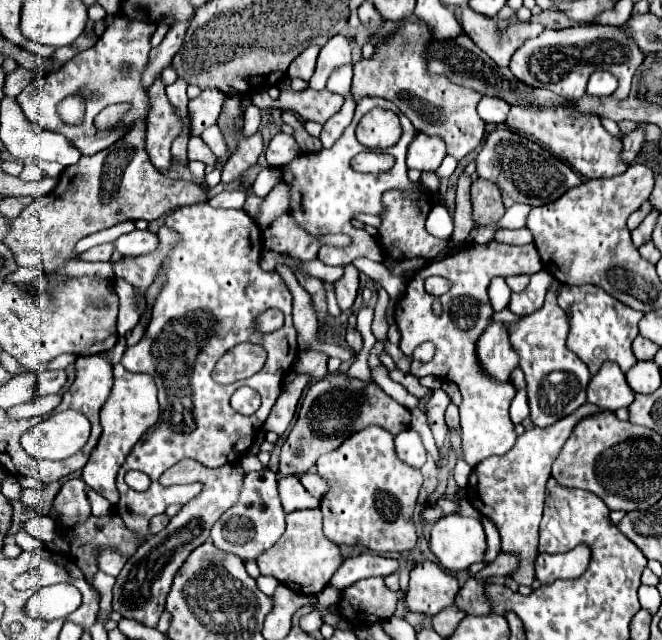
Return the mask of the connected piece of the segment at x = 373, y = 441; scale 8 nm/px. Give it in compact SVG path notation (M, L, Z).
M368 426L352 434L344 446L320 456L316 468L332 484L320 502L324 534L332 542L364 546L378 554L408 552L416 546L418 534L412 514L422 486L422 472L396 458L392 434L380 426Z

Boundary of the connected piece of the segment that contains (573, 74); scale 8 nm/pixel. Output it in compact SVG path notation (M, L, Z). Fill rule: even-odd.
M576 26L566 30L544 30L540 36L526 40L510 60L510 70L520 82L532 88L546 88L568 100L580 100L586 96L586 84L592 72L608 70L618 76L620 84L630 84L636 68L642 64L642 50L624 38L624 34L612 26Z

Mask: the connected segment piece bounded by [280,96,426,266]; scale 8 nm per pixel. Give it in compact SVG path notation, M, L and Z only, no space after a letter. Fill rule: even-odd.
M368 96L368 98L362 98L356 106L356 112L354 112L354 118L352 118L352 124L346 128L346 132L342 134L342 138L334 144L334 148L330 150L320 150L320 152L302 152L298 154L292 162L280 166L282 172L290 172L292 174L292 180L286 182L288 186L288 192L290 192L290 216L296 220L298 226L302 226L306 232L334 232L334 234L348 234L350 236L350 246L344 246L344 248L336 248L336 246L322 246L318 250L318 256L322 256L322 262L328 264L328 266L344 266L344 264L350 264L354 258L370 258L370 260L376 260L376 262L382 262L384 256L382 256L381 248L378 248L376 240L372 236L368 236L364 230L360 228L354 228L354 214L356 212L368 212L371 215L377 215L380 217L382 212L382 194L386 190L392 190L392 188L398 188L398 190L408 190L414 198L418 194L418 198L422 196L422 190L426 190L426 186L422 182L410 182L408 180L408 168L406 168L406 150L410 146L410 142L416 138L416 130L412 126L412 122L396 108L396 104L384 100L384 98L376 98L376 96ZM376 106L384 106L384 108L390 108L398 114L400 122L402 122L402 140L398 140L396 146L388 148L388 150L382 150L386 154L394 154L396 158L396 164L382 172L382 174L362 174L362 172L356 172L352 166L350 166L350 160L354 158L354 154L360 154L360 152L366 152L366 146L362 146L356 136L354 136L354 130L358 126L358 120L372 108Z

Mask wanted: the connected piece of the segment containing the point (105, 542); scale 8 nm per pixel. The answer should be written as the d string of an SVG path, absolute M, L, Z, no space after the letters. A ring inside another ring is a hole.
M112 512L106 514L106 516L90 516L90 518L86 518L84 522L80 522L80 524L74 526L74 532L76 532L78 538L76 538L76 542L70 546L70 554L72 554L72 558L76 560L76 564L80 566L80 570L84 572L86 580L92 584L92 576L98 572L98 566L96 566L96 560L94 560L94 548L96 548L96 546L114 546L114 548L118 548L122 554L132 556L140 544L144 544L146 540L150 540L150 536L158 534L166 524L168 524L168 516L164 516L164 514L162 514L162 516L154 516L152 520L150 520L148 534L146 534L146 536L136 536L136 532L134 532L134 530L128 530L128 528L124 526L122 518L116 516L116 514L112 514Z

